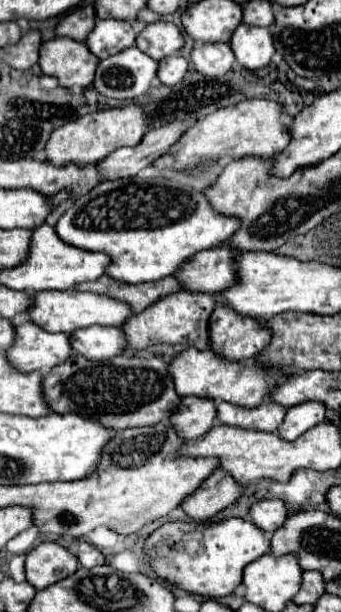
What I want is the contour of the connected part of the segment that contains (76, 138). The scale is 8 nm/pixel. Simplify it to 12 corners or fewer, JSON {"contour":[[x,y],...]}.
{"contour":[[140,105],[84,115],[52,131],[46,161],[90,165],[134,147]]}

